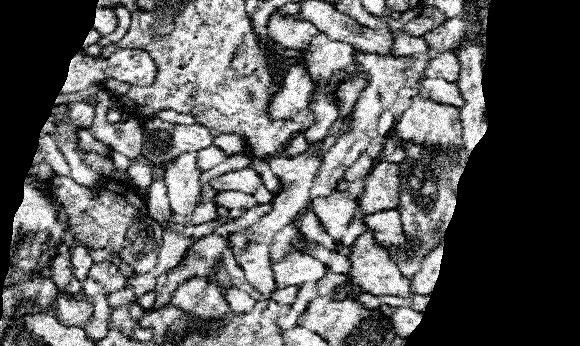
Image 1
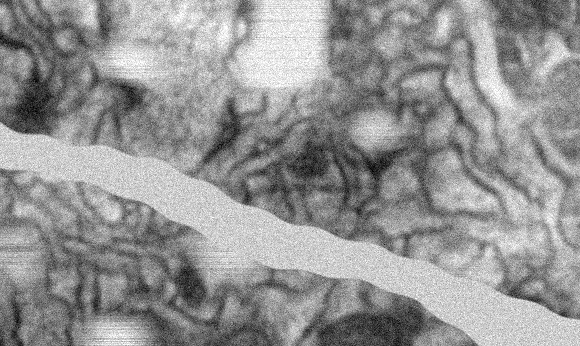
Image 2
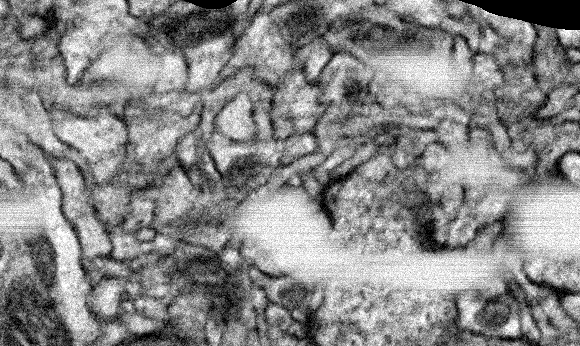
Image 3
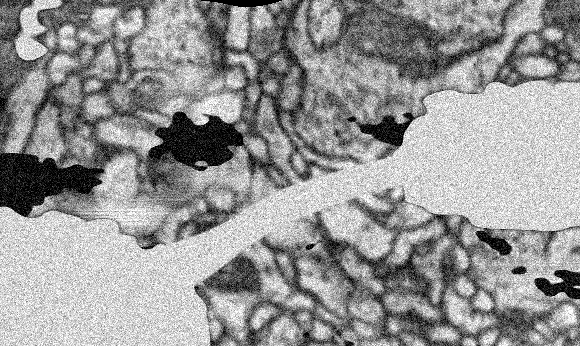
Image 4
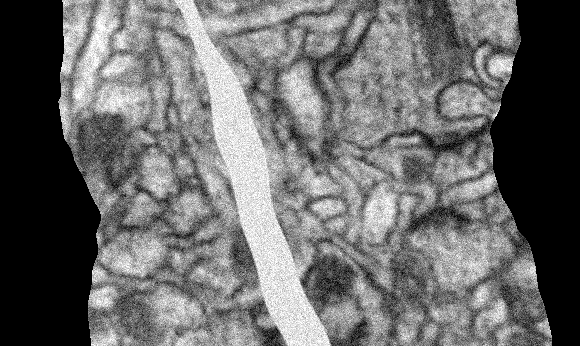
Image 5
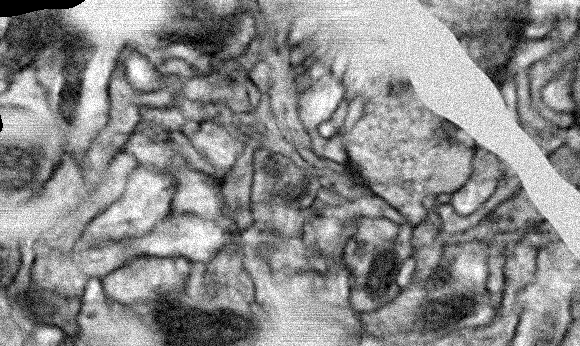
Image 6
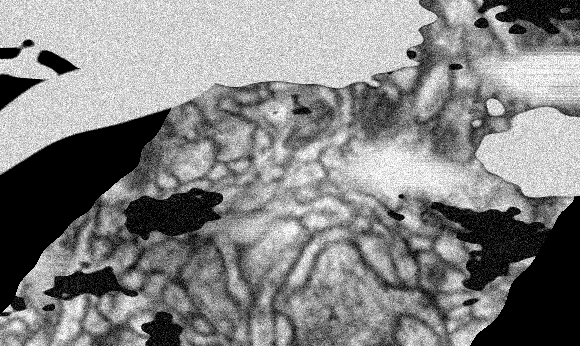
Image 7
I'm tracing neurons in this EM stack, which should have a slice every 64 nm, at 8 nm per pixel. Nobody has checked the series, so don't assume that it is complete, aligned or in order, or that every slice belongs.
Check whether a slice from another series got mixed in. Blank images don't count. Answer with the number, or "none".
none

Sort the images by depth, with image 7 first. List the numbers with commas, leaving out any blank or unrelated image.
7, 4, 5, 1, 3, 2, 6

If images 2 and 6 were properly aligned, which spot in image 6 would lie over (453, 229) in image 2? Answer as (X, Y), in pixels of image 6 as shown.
(136, 257)

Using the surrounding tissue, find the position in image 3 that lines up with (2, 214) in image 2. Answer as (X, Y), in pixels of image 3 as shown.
(546, 153)

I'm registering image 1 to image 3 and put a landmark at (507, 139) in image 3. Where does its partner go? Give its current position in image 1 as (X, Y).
(390, 15)

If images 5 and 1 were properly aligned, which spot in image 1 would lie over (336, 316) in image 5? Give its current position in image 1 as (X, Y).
(206, 307)

